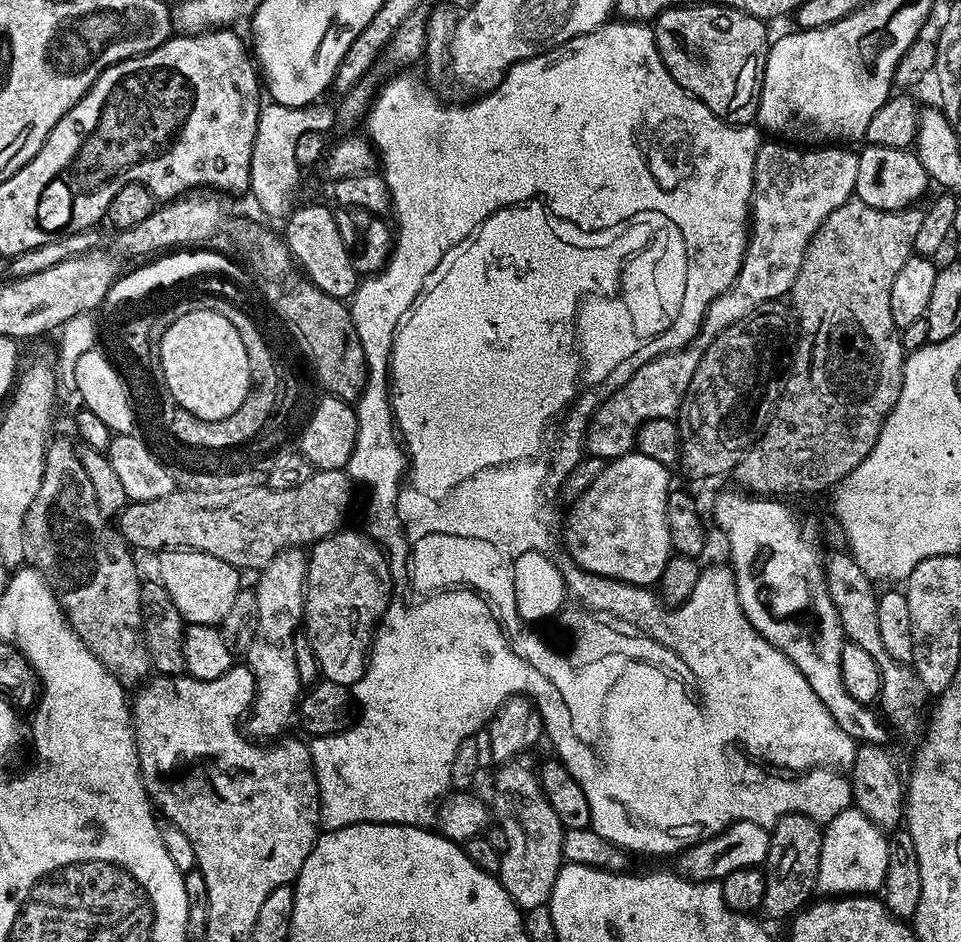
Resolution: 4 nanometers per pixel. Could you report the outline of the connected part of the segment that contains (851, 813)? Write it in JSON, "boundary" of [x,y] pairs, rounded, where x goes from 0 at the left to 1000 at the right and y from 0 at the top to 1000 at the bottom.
{"boundary":[[[883,856],[861,872],[855,883],[855,907],[851,915],[850,944],[866,953],[883,949],[912,949],[920,942],[924,887],[893,857]]]}

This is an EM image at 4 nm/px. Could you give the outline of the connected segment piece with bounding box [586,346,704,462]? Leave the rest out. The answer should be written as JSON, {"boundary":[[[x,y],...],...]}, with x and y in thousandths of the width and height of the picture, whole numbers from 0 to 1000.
{"boundary":[[[724,368],[695,372],[690,376],[683,376],[687,378],[680,377],[671,381],[665,387],[664,391],[667,391],[617,439],[616,451],[612,454],[612,471],[610,469],[613,485],[625,484],[625,489],[632,490],[643,484],[650,484],[652,480],[659,479],[663,454],[675,448],[698,447],[699,441],[709,436],[716,419],[716,411],[722,401],[722,393],[733,375],[732,368]]]}

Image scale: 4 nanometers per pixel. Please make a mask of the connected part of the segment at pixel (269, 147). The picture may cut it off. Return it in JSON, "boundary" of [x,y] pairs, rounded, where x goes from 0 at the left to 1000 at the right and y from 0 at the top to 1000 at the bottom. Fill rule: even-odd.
{"boundary":[[[332,105],[318,114],[298,114],[281,106],[274,109],[266,135],[264,159],[261,160],[259,205],[270,221],[281,231],[297,232],[305,222],[304,210],[310,195],[313,196],[314,178],[308,172],[308,152],[317,140],[340,141],[349,130],[349,111]]]}

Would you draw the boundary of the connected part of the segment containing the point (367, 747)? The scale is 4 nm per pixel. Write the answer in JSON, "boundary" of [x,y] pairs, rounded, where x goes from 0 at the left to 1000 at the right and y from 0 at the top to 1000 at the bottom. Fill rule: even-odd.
{"boundary":[[[492,626],[451,627],[443,635],[443,639],[441,641],[437,641],[437,645],[429,645],[429,650],[416,650],[416,645],[412,645],[412,650],[408,650],[408,654],[400,654],[399,658],[395,659],[391,669],[391,674],[387,680],[383,707],[379,710],[377,720],[373,723],[373,725],[365,727],[364,730],[364,735],[368,740],[369,746],[371,743],[371,745],[375,746],[376,754],[379,755],[379,766],[373,770],[370,773],[370,798],[373,801],[375,801],[375,820],[345,820],[347,782],[344,780],[328,782],[328,785],[326,785],[323,790],[323,797],[325,800],[325,815],[327,818],[329,818],[329,829],[333,835],[333,874],[338,880],[344,881],[348,879],[359,879],[365,875],[432,875],[434,877],[441,877],[446,874],[444,870],[447,869],[448,866],[451,869],[451,859],[448,862],[445,857],[447,857],[450,852],[453,855],[455,850],[457,850],[459,846],[461,846],[463,842],[467,840],[469,830],[469,813],[472,811],[472,803],[475,799],[477,799],[479,791],[483,785],[487,782],[494,782],[497,778],[495,776],[497,776],[499,772],[503,774],[513,761],[510,759],[510,757],[508,757],[508,718],[516,718],[516,658],[524,657],[522,656],[522,652],[517,651],[517,640],[515,638],[508,638],[509,637],[505,636],[505,634],[498,633],[496,628]]]}

